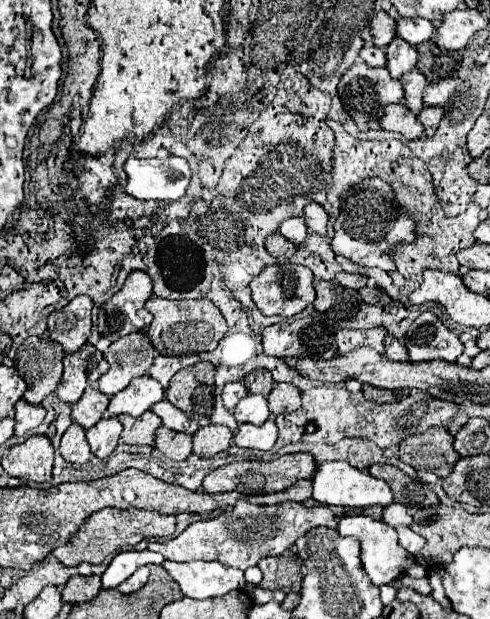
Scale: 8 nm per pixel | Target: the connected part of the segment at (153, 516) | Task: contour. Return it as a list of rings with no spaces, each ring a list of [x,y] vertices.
[[[105,507],[93,515],[87,517],[85,525],[69,539],[67,545],[61,545],[59,549],[53,551],[53,555],[59,559],[61,565],[73,567],[83,561],[91,565],[101,565],[109,555],[133,545],[137,545],[141,539],[151,539],[151,537],[171,537],[175,533],[175,515],[163,515],[153,509],[115,509],[115,507]]]

